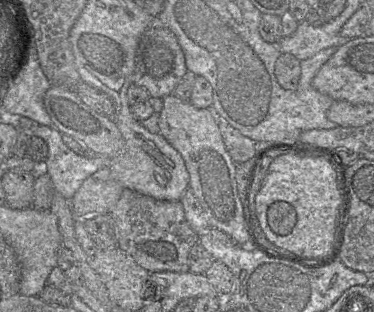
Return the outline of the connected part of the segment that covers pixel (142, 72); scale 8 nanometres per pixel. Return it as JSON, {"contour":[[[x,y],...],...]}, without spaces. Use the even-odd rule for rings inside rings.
{"contour":[[[154,19],[139,41],[133,84],[147,89],[151,98],[163,99],[173,94],[175,87],[187,72],[185,56],[176,36],[167,26]]]}

